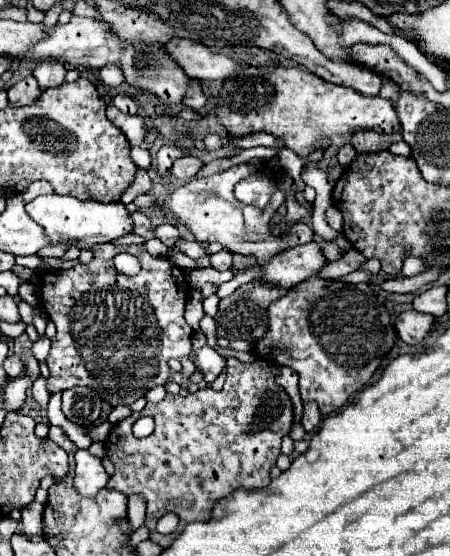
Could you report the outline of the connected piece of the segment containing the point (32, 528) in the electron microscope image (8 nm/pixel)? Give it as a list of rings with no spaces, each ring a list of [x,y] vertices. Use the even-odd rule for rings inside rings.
[[[34,500],[22,510],[22,532],[28,536],[42,536],[44,532],[40,530],[40,518],[42,518],[44,506]]]

